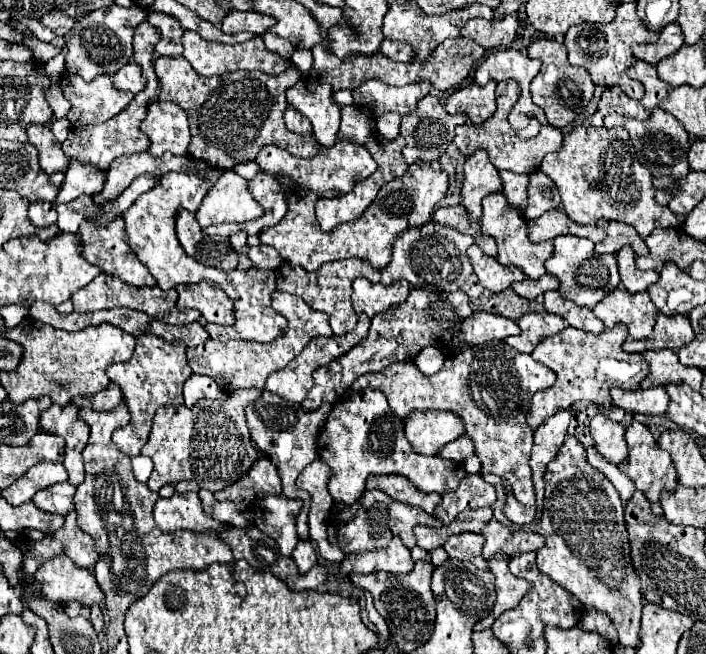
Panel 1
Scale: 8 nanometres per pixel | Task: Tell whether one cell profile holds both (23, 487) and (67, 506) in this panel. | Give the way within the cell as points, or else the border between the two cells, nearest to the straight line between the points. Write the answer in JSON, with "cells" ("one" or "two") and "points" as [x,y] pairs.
{"cells":"two","points":[[32,501],[33,497],[35,496],[35,493],[38,493],[39,491],[42,491],[43,489],[50,487],[51,485],[68,482]]}

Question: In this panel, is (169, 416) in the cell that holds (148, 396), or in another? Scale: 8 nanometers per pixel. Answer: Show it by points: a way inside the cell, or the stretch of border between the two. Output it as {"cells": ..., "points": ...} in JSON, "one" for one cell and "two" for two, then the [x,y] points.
{"cells":"two","points":[[140,453],[143,445],[147,442],[157,409],[162,406],[179,406],[184,404]]}

